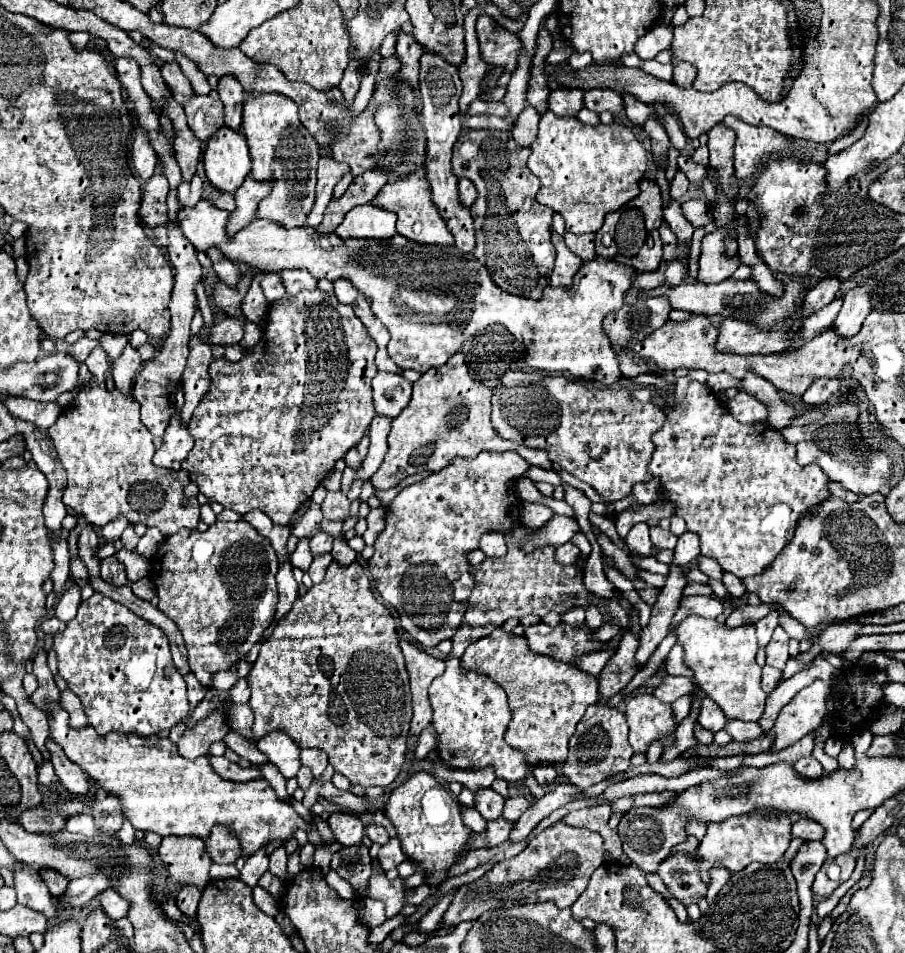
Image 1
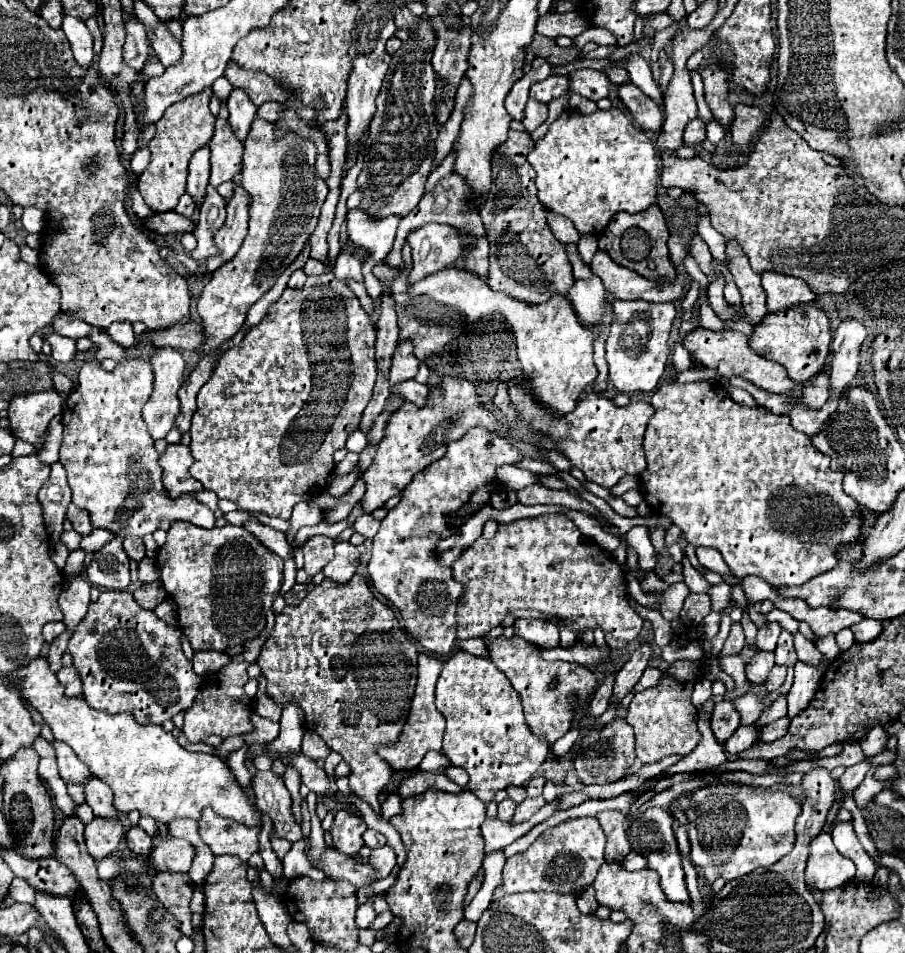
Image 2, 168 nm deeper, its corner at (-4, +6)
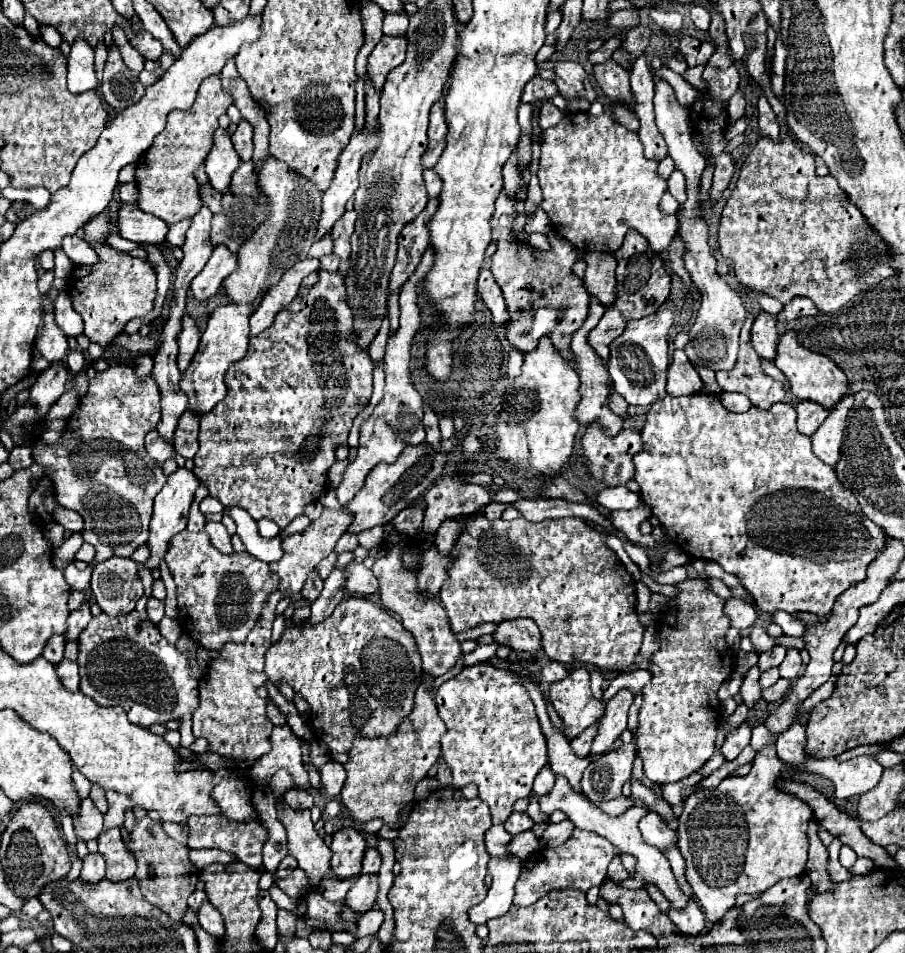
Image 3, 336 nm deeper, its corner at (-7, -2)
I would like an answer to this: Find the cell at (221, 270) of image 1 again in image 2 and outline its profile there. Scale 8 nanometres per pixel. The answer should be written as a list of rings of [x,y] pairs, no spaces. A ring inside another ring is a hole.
[[[210,186],[206,200],[198,210],[198,224],[194,228],[194,236],[198,240],[196,250],[190,252],[194,260],[204,260],[208,256],[218,254],[218,248],[214,246],[212,238],[222,228],[224,220],[226,220],[226,200],[216,192],[214,186]]]

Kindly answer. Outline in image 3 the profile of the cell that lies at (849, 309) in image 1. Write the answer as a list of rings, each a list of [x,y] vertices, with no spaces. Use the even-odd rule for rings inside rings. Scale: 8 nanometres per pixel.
[[[849,390],[831,410],[827,420],[817,428],[817,432],[811,436],[813,452],[829,466],[835,466],[839,460],[839,446],[843,440],[845,430],[845,418],[849,408],[853,406],[853,390]]]

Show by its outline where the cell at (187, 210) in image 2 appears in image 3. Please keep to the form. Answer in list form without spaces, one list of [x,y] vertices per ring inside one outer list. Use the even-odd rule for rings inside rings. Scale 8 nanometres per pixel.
[[[185,218],[185,220],[177,222],[177,224],[173,224],[173,226],[169,228],[167,242],[169,242],[171,246],[181,246],[181,244],[185,242],[185,232],[189,230],[189,224],[191,224],[191,218]]]

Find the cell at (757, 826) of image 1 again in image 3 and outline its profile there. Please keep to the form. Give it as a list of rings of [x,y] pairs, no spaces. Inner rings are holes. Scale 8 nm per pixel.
[[[769,742],[767,746],[763,746],[761,752],[757,752],[751,772],[747,776],[725,778],[717,788],[697,790],[685,800],[683,812],[679,816],[677,848],[681,850],[687,862],[687,880],[693,886],[695,896],[709,922],[717,922],[723,912],[727,912],[735,904],[735,898],[739,894],[759,894],[781,878],[801,876],[805,872],[809,848],[807,822],[811,818],[811,808],[805,806],[803,800],[789,794],[781,794],[773,786],[775,778],[781,778],[785,770],[807,772],[807,766],[785,764],[781,758],[777,758],[775,744]]]

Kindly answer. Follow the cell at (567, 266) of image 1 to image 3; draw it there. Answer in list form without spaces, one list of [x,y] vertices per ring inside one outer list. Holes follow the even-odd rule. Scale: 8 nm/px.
[[[589,296],[589,314],[587,314],[583,326],[573,334],[573,340],[571,340],[571,350],[575,354],[575,366],[577,366],[577,372],[581,376],[581,404],[577,406],[577,422],[581,426],[585,426],[585,424],[591,424],[593,420],[597,420],[599,424],[603,424],[607,428],[609,434],[617,434],[623,426],[623,418],[617,416],[615,412],[611,412],[611,408],[609,408],[609,396],[611,396],[609,372],[607,372],[607,366],[605,366],[603,358],[593,350],[593,346],[587,340],[589,332],[597,326],[597,322],[605,314],[605,310],[607,308],[595,296]]]

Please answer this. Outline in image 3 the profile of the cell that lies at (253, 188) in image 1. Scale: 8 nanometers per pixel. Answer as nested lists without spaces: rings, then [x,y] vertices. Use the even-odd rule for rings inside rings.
[[[217,244],[213,248],[213,254],[209,262],[205,264],[203,272],[199,272],[191,284],[191,292],[197,300],[207,300],[215,296],[215,292],[221,286],[221,280],[229,276],[233,270],[237,270],[237,254],[231,252],[225,244]]]

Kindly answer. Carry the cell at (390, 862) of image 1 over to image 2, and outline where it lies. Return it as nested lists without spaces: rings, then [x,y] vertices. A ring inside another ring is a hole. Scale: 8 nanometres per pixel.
[[[386,844],[386,846],[382,846],[382,848],[372,850],[372,854],[370,854],[370,858],[368,858],[368,864],[374,868],[374,872],[378,872],[378,880],[380,880],[380,878],[386,878],[386,876],[392,872],[394,864],[396,864],[396,854],[394,854],[394,850]]]

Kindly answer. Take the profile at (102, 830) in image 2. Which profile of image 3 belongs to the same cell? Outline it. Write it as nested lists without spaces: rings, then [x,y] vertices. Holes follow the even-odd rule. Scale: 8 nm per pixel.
[[[89,852],[83,858],[83,870],[81,870],[81,880],[85,882],[99,882],[105,878],[105,858],[99,852]]]

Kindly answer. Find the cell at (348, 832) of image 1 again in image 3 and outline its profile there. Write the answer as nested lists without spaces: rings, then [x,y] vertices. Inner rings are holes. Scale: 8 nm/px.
[[[341,828],[333,834],[333,872],[339,878],[351,878],[361,872],[363,852],[367,848],[365,836],[357,828]]]

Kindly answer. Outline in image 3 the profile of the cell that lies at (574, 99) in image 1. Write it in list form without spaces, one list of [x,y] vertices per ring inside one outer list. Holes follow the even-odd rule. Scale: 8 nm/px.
[[[535,76],[535,78],[525,86],[525,92],[523,92],[521,100],[527,102],[527,104],[535,104],[535,102],[543,102],[543,100],[547,102],[547,100],[551,100],[551,98],[557,96],[557,94],[559,94],[559,90],[557,90],[555,82],[543,80],[541,76]]]

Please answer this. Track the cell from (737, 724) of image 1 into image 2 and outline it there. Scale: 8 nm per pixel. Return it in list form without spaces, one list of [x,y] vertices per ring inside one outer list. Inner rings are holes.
[[[788,716],[776,720],[774,724],[770,724],[770,726],[766,726],[766,728],[760,730],[762,740],[764,740],[764,742],[774,742],[774,740],[782,738],[782,736],[788,732],[788,726],[790,726],[790,718],[788,718]]]

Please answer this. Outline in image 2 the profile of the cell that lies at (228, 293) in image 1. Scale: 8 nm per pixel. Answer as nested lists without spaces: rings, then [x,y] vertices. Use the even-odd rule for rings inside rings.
[[[254,120],[244,140],[242,182],[250,196],[250,228],[240,252],[212,274],[198,298],[198,314],[204,328],[204,344],[198,356],[212,354],[228,342],[244,324],[248,310],[274,286],[276,278],[300,256],[308,236],[314,232],[328,186],[314,168],[314,142],[292,132],[276,140],[274,124]]]

